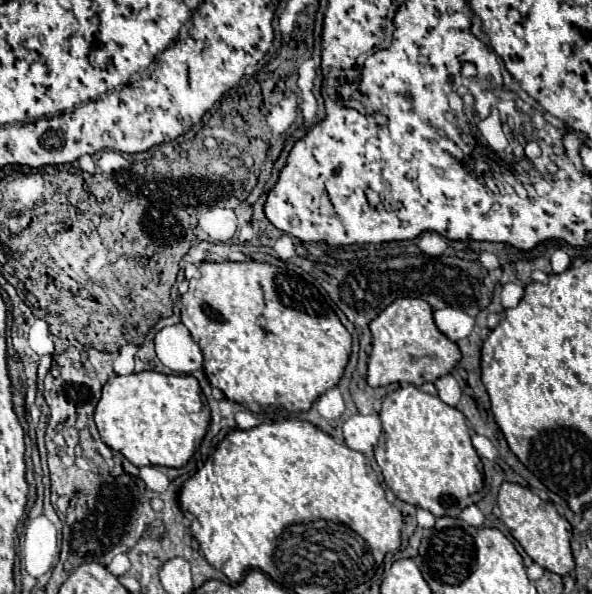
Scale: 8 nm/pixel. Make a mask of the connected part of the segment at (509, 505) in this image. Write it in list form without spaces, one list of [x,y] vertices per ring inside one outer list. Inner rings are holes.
[[[503,482],[499,490],[499,508],[501,508],[501,520],[511,530],[513,538],[523,546],[523,550],[531,556],[533,562],[559,576],[573,572],[575,560],[569,546],[573,536],[573,532],[569,532],[571,524],[555,510],[553,502],[541,500],[527,486]]]

